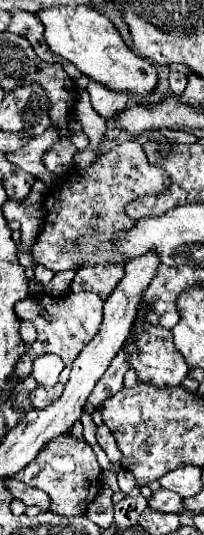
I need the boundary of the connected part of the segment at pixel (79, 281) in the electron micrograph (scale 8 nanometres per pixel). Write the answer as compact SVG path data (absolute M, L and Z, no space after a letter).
M96 264L96 266L82 266L76 270L76 276L70 284L72 292L88 290L96 294L110 294L114 286L122 280L124 266L122 264Z

